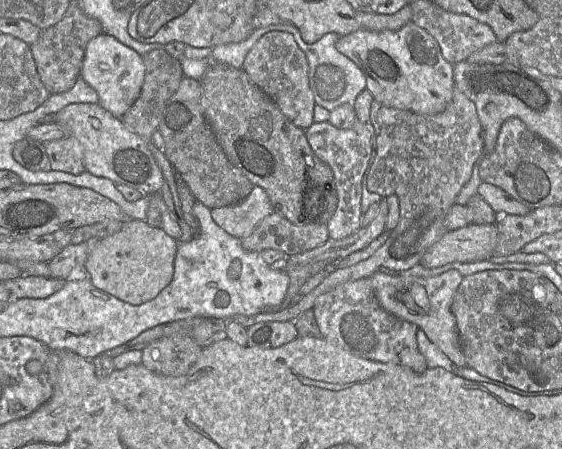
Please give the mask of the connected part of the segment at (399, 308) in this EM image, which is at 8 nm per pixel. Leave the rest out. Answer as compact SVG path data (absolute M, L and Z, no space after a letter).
M450 269L433 277L394 276L377 271L370 282L380 306L390 314L413 323L421 328L428 339L457 366L466 367L459 333L451 305L463 276L456 269Z

